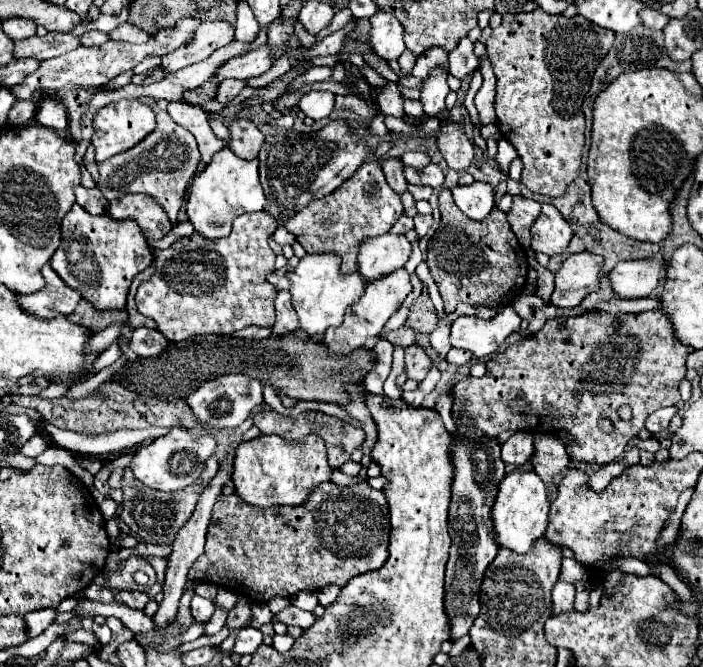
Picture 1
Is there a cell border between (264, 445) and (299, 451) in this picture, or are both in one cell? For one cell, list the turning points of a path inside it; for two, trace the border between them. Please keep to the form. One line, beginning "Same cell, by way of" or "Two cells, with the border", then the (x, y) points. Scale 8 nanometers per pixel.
Same cell, by way of (281, 458)

